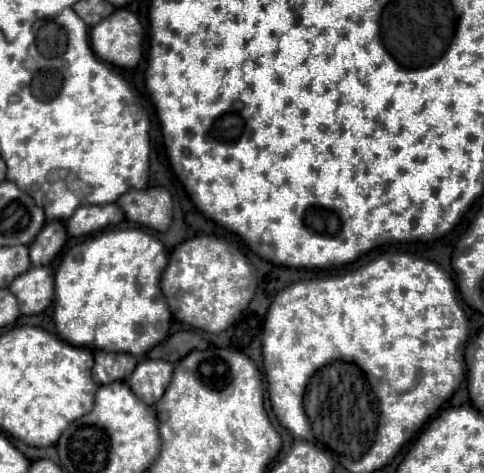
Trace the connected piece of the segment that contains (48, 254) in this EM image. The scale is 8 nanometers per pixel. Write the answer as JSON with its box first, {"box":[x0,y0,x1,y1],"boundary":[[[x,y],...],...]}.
{"box":[29,220,67,266],"boundary":[[[59,220],[47,222],[43,230],[37,234],[37,238],[29,244],[29,256],[33,266],[47,266],[63,248],[67,240],[65,224]]]}

